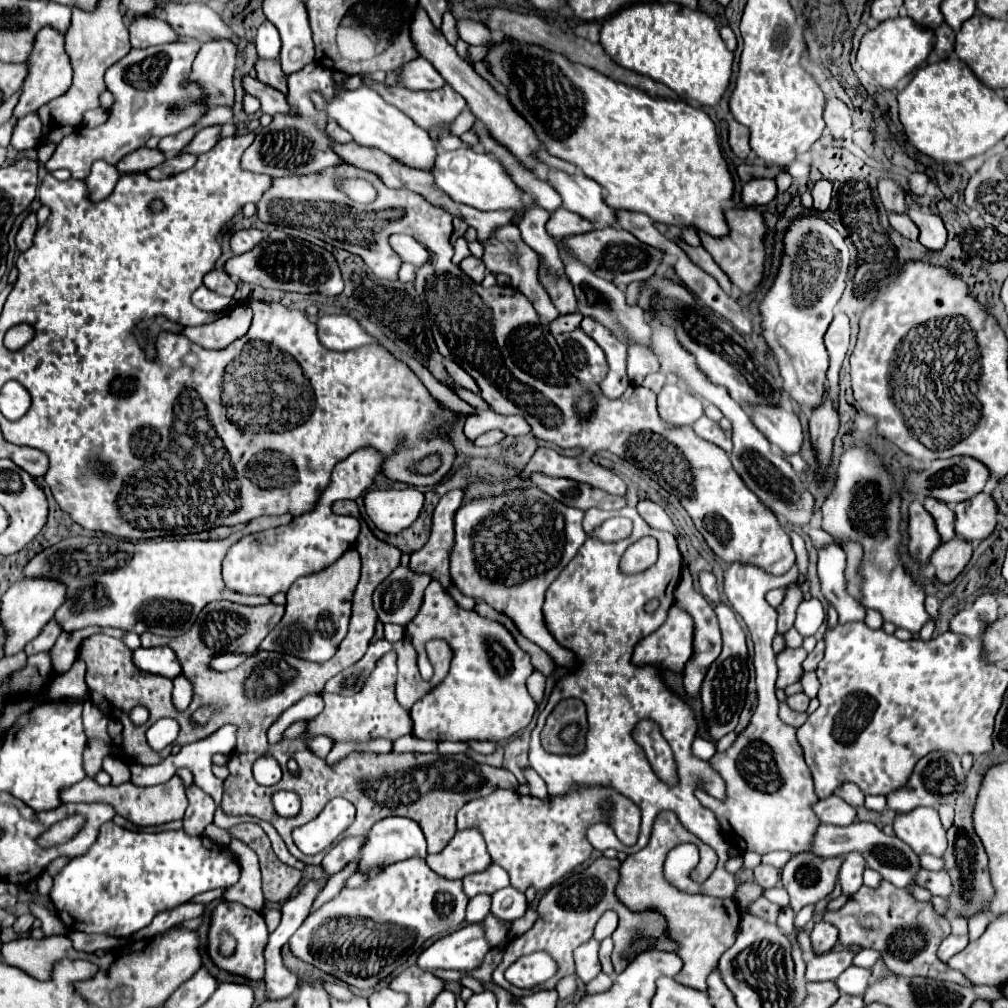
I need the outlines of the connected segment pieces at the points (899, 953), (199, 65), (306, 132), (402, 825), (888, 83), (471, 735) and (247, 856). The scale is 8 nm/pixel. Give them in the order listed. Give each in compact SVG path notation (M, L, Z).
M888 881L880 887L870 889L862 885L840 911L824 913L824 919L838 929L838 941L844 947L870 947L880 951L882 961L892 973L898 975L922 975L922 977L942 977L946 981L958 981L960 985L970 985L970 981L960 973L950 969L936 957L936 949L944 937L950 935L948 919L932 911L930 903L916 901L908 889L898 889Z
M232 41L204 43L198 51L192 73L186 81L194 81L200 89L228 89L228 97L216 95L216 101L208 97L208 105L232 105L232 75L236 67L236 51L238 49L234 49Z
M310 63L304 69L288 75L288 113L276 113L268 127L262 127L256 133L254 143L244 151L242 167L254 173L264 173L270 177L288 177L288 175L310 175L320 173L328 167L338 167L344 163L340 155L332 151L332 139L326 133L328 115L310 99L310 93L318 91L326 101L334 97L334 81L332 71L320 63Z
M386 817L378 823L372 825L370 833L366 835L366 841L360 849L360 857L356 859L356 865L358 865L358 873L364 873L364 875L372 875L400 859L410 859L410 857L426 857L426 841L424 841L424 833L422 829L412 821L412 819L406 819L406 817Z
M896 17L878 23L878 27L870 29L862 37L856 53L856 61L864 71L868 71L874 77L874 81L880 87L894 89L900 79L910 75L916 67L920 67L926 61L928 53L932 51L932 45L934 45L932 29L916 25L910 17Z
M432 581L418 617L406 625L406 635L418 651L420 667L428 667L424 645L430 639L444 639L454 653L448 677L410 711L414 735L430 741L504 741L532 721L536 703L526 689L526 681L534 667L504 625L458 607L446 589Z
M232 839L228 849L235 853L236 861L240 865L240 879L238 883L224 889L222 897L226 901L242 901L246 903L246 907L262 911L264 897L262 897L261 871L256 853L238 839Z

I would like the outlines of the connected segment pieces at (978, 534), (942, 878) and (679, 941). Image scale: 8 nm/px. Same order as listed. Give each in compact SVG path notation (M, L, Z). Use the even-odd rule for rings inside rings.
M978 493L954 507L954 533L964 541L982 541L994 531L996 513L996 501L988 493Z
M920 869L918 875L914 877L914 881L922 887L926 887L932 895L940 895L946 897L946 893L950 893L950 877L946 871L928 871L928 869Z
M670 811L660 813L654 823L654 829L652 829L650 843L642 851L626 857L626 861L622 863L620 881L614 889L614 893L616 893L618 901L624 903L630 911L634 911L634 913L656 911L666 919L668 937L672 937L674 943L678 945L676 955L684 963L680 973L674 975L674 981L678 981L684 987L706 991L708 975L718 965L718 959L722 957L722 953L726 949L730 949L736 941L736 931L740 925L740 911L738 911L736 901L716 899L710 895L682 893L676 887L672 887L670 883L666 883L662 865L664 865L668 851L680 843L694 843L694 841L698 841L698 837L694 837L692 833L686 833L686 829L682 829L678 825L674 813L670 813Z

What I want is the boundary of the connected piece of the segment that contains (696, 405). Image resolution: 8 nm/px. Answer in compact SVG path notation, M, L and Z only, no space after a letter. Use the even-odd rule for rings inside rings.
M676 383L664 385L662 393L658 395L658 413L662 421L674 427L692 425L704 415L702 401L696 395L692 395L688 389Z

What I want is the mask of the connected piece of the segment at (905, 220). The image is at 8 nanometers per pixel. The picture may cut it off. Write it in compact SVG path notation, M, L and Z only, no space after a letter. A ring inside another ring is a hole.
M890 213L890 225L892 225L892 227L894 227L902 237L906 237L906 239L916 241L916 239L918 239L918 235L920 235L920 231L918 231L916 223L914 223L908 215Z

